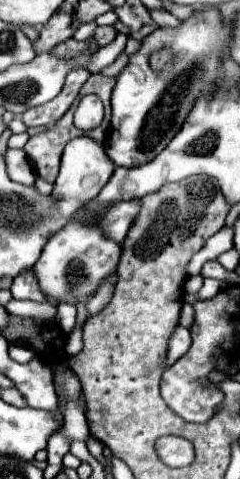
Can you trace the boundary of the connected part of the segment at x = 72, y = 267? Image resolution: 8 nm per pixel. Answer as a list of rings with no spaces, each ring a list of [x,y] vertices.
[[[80,222],[66,224],[60,232],[48,240],[42,256],[34,264],[34,272],[40,282],[40,290],[52,304],[80,304],[92,298],[100,284],[116,272],[122,248],[114,240],[108,240],[96,226],[84,226]]]

